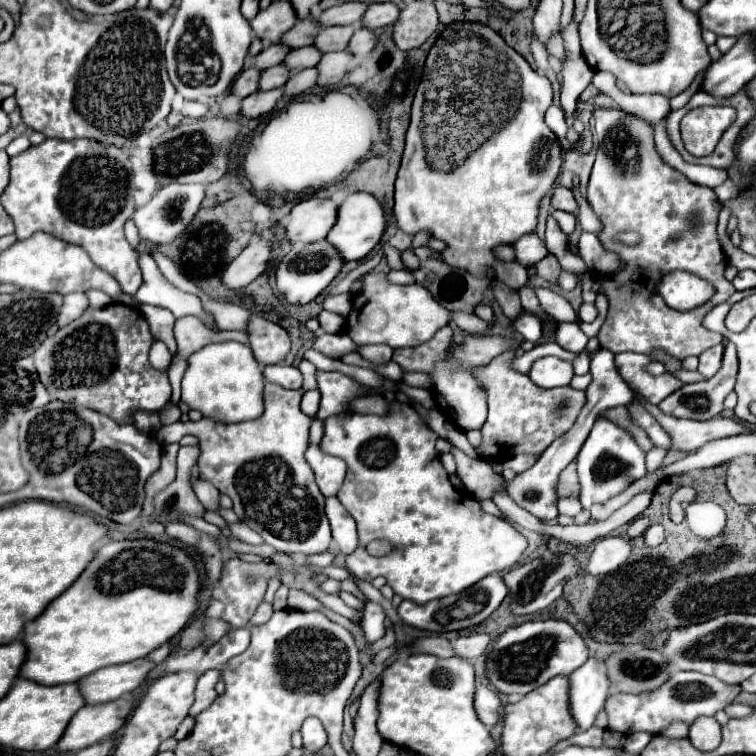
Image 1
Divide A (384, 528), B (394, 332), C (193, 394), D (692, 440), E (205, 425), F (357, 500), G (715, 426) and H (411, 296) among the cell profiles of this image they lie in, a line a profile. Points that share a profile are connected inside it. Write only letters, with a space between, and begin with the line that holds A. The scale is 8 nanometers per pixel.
A F
B H
C
D G
E

